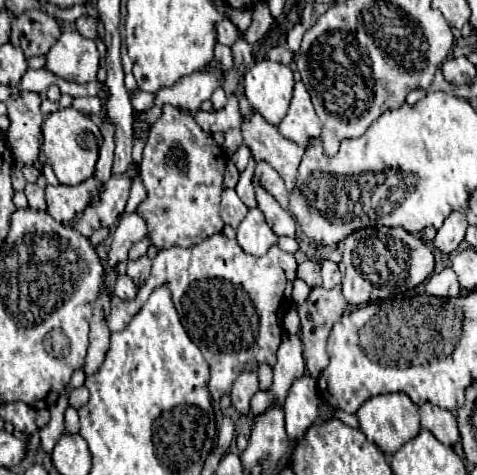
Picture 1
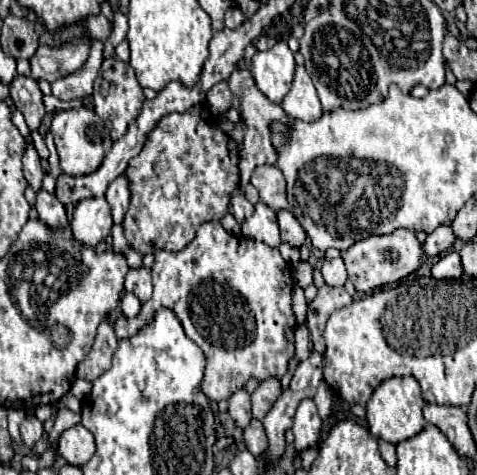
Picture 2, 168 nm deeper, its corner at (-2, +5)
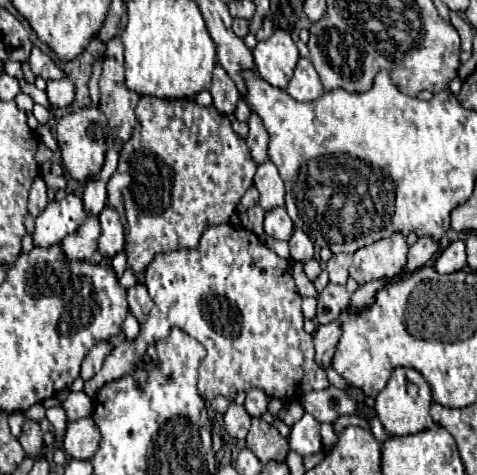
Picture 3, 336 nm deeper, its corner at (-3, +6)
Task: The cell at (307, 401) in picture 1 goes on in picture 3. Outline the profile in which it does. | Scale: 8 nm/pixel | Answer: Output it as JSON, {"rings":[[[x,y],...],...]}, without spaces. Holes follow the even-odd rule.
{"rings":[[[304,412],[304,416],[292,426],[288,442],[290,442],[290,448],[300,456],[318,454],[322,448],[320,422],[312,414]]]}

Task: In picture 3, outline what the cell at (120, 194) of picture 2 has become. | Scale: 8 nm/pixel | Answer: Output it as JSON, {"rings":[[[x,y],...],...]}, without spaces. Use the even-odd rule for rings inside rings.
{"rings":[[[106,204],[104,210],[100,212],[100,224],[102,224],[102,236],[98,240],[98,250],[104,256],[114,256],[124,248],[124,226],[112,204]]]}

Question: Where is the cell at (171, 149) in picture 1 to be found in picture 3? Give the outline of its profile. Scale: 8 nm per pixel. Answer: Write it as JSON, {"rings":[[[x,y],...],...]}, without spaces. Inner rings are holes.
{"rings":[[[142,96],[140,102],[138,102],[138,108],[136,108],[136,116],[138,116],[138,124],[134,126],[134,132],[130,136],[130,140],[122,146],[120,150],[120,160],[118,160],[118,168],[116,172],[112,174],[112,178],[108,180],[106,184],[106,190],[108,190],[108,202],[114,204],[118,208],[118,214],[122,216],[122,224],[126,228],[124,232],[124,252],[128,256],[128,264],[130,268],[138,274],[142,272],[158,252],[170,252],[170,250],[176,250],[176,248],[196,248],[198,246],[198,240],[202,236],[202,232],[212,226],[212,224],[226,224],[228,218],[232,216],[232,212],[236,210],[240,198],[244,196],[244,192],[252,186],[252,178],[254,178],[254,172],[256,172],[256,164],[250,160],[250,152],[246,148],[246,142],[244,138],[240,138],[238,134],[234,134],[232,126],[230,126],[230,120],[220,114],[214,106],[210,108],[202,108],[194,102],[188,102],[188,100],[174,100],[174,102],[166,102],[162,98],[154,98],[154,96]]]}

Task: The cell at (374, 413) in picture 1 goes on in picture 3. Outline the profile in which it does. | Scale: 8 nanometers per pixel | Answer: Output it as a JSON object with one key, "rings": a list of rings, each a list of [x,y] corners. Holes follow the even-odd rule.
{"rings":[[[396,368],[392,372],[386,388],[378,394],[374,410],[390,436],[408,436],[408,434],[416,434],[416,432],[430,428],[430,424],[432,424],[430,414],[428,414],[430,404],[432,404],[432,394],[430,394],[430,388],[428,388],[426,380],[422,378],[422,374],[418,374],[416,370]]]}

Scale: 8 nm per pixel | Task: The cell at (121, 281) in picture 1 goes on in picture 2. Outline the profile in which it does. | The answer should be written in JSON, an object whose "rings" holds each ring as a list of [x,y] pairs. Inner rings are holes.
{"rings":[[[125,293],[121,297],[121,311],[125,317],[135,317],[139,313],[139,309],[141,309],[141,303],[133,293]]]}

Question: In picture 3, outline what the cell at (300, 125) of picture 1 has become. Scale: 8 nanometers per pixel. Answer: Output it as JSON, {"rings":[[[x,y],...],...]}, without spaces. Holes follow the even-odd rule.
{"rings":[[[300,58],[296,68],[294,68],[294,76],[288,82],[286,92],[296,100],[296,102],[314,102],[318,96],[324,94],[320,78],[314,70],[314,66],[310,64],[308,58]]]}

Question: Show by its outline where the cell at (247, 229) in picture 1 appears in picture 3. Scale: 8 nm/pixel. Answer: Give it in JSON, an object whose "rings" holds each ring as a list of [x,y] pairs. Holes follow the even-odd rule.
{"rings":[[[284,208],[268,210],[264,216],[264,232],[276,240],[288,240],[292,236],[294,224]]]}

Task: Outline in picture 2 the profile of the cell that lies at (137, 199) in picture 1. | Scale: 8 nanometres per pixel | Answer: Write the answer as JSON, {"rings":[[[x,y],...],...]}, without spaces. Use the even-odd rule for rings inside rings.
{"rings":[[[115,225],[111,235],[113,235],[113,251],[115,251],[115,253],[121,253],[121,255],[127,255],[129,245],[127,245],[127,239],[125,239],[125,235],[123,235],[123,227],[121,227],[121,225]]]}

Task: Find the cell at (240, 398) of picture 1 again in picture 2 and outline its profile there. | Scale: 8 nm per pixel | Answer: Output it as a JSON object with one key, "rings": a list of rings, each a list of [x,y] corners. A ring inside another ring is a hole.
{"rings":[[[239,389],[231,399],[229,399],[229,415],[235,421],[237,427],[245,429],[251,421],[251,401],[249,401],[249,393],[245,393],[243,389]]]}

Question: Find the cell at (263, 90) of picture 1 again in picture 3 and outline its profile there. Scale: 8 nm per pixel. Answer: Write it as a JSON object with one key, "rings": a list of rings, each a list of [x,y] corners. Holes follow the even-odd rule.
{"rings":[[[276,30],[270,40],[258,42],[254,48],[254,64],[260,78],[280,90],[286,90],[298,58],[298,48],[284,30]]]}

